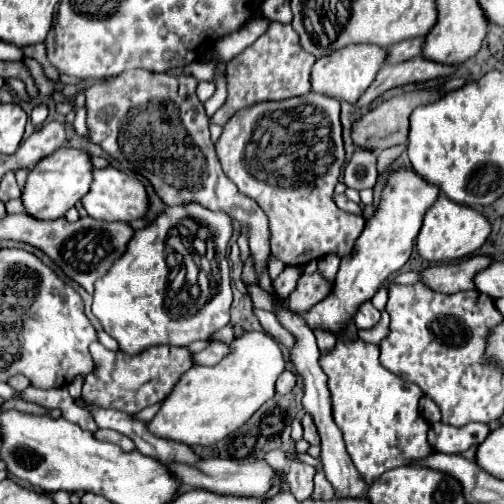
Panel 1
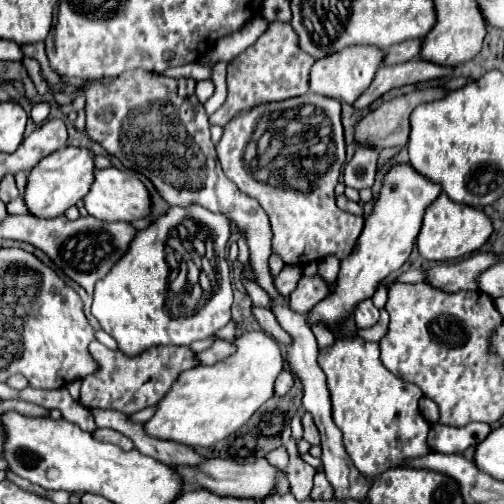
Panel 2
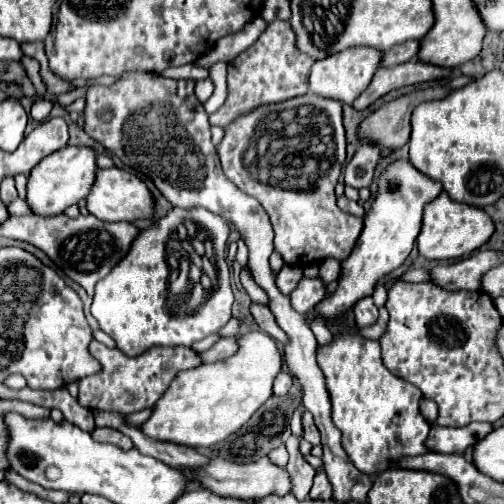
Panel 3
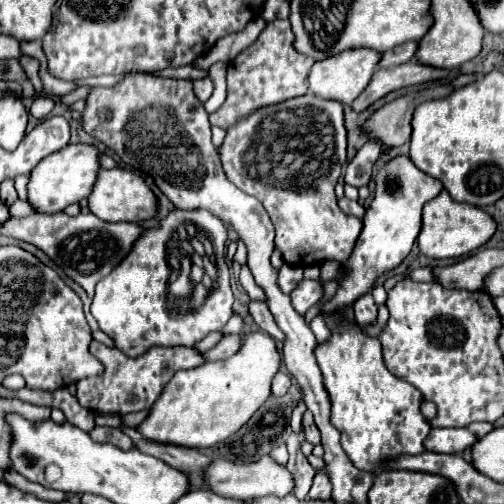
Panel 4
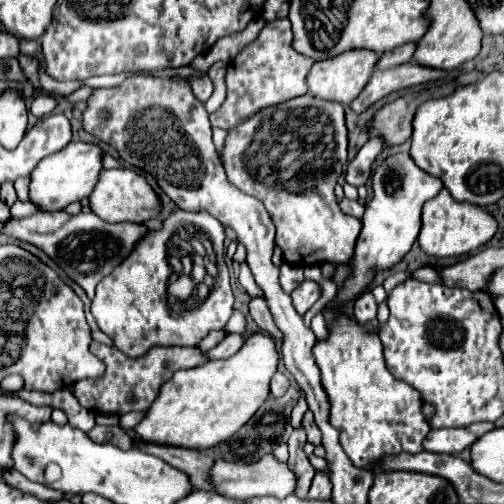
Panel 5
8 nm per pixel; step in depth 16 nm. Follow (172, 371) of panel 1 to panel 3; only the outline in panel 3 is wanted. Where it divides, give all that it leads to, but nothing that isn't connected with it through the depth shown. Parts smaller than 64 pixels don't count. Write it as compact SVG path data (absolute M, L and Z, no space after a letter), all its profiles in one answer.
M94 340L90 344L90 354L102 364L102 372L78 382L78 402L88 410L108 410L120 414L152 408L152 404L162 396L170 380L176 376L176 372L190 370L202 364L200 354L186 346L154 346L142 356L130 358L118 348L106 348L104 344Z

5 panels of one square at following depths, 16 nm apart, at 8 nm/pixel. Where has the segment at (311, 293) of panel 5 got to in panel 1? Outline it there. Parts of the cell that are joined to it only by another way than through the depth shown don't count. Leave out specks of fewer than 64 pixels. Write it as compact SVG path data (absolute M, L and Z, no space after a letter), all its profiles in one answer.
M318 272L312 276L302 274L296 290L288 296L288 304L298 314L308 312L308 308L312 308L314 304L318 304L320 300L324 300L328 296L330 288L332 288L332 284L328 280L324 280Z

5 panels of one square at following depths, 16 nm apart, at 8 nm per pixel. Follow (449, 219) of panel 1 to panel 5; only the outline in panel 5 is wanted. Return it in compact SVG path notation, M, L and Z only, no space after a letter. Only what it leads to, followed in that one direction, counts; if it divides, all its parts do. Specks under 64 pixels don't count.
M442 188L438 196L434 196L432 200L424 204L418 242L420 242L420 248L430 256L438 256L438 258L462 256L462 254L474 252L480 246L484 246L496 234L496 228L498 228L498 222L490 212L486 212L484 208L476 204L452 200L450 192Z

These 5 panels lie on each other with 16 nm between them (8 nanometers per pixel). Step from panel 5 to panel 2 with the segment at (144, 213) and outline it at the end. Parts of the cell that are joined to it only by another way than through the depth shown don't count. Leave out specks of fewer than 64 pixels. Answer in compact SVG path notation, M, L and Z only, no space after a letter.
M106 168L106 170L96 170L96 180L84 198L88 214L96 216L98 220L104 222L134 222L140 218L150 216L152 212L152 200L148 194L148 188L132 174L120 168Z

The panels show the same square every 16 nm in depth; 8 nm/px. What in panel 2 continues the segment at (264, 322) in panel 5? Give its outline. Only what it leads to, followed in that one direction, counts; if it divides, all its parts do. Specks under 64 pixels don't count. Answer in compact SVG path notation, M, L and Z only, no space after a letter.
M252 306L252 314L254 314L254 318L258 320L258 324L260 324L260 328L264 330L264 332L268 332L268 334L272 334L272 338L276 338L280 344L290 344L290 336L280 328L280 324L276 322L276 318L274 318L274 314L268 310L268 308L258 308L258 306Z

